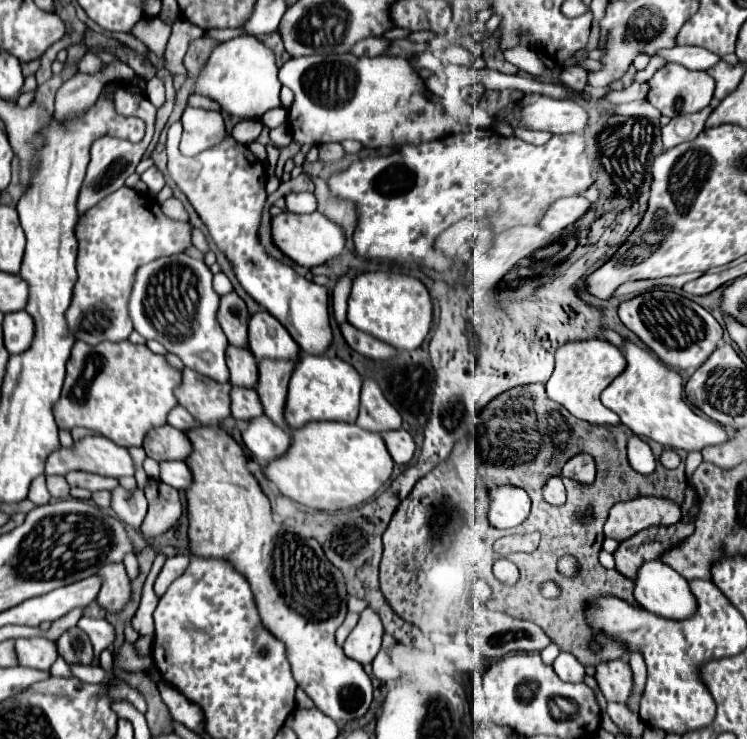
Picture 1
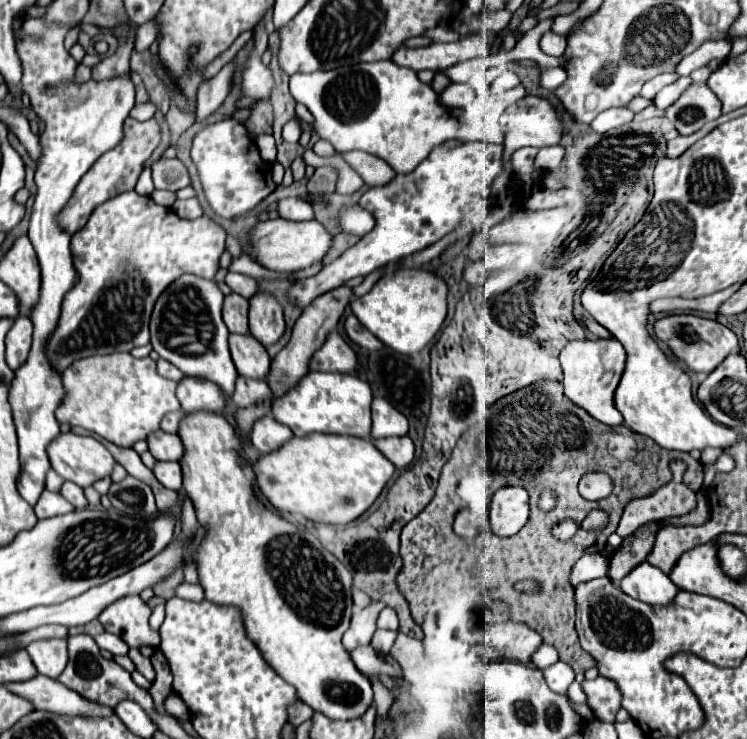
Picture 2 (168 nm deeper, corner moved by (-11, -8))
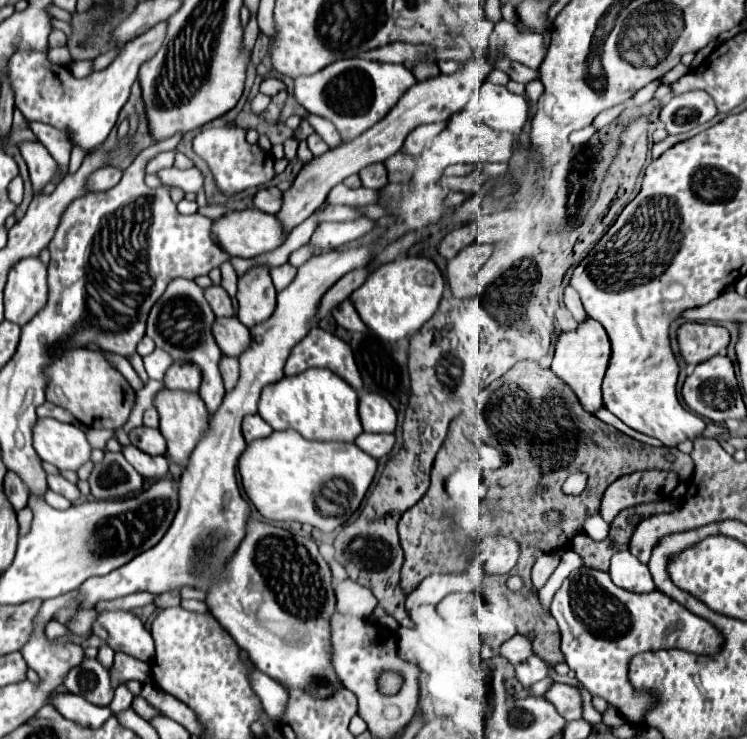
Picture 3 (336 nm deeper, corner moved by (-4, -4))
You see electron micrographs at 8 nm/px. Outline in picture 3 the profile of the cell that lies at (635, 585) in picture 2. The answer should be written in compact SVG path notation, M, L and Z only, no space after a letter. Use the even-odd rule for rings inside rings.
M618 551L610 561L610 577L614 585L620 585L626 591L650 593L654 591L654 581L644 563L640 563L630 551Z

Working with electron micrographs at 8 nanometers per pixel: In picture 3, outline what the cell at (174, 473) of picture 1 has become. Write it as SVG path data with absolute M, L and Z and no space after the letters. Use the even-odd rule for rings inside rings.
M122 445L122 453L128 463L146 479L162 479L168 475L168 461L166 457L152 457L134 445Z

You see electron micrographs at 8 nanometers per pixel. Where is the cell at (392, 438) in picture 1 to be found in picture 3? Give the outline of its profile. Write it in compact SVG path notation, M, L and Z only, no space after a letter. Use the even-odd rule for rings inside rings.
M362 433L354 441L362 451L366 451L370 457L380 459L394 447L394 435L390 433Z

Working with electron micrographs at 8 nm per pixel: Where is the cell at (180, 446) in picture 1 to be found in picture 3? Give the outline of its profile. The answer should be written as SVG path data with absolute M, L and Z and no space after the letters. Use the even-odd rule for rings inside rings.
M136 427L128 433L130 443L138 447L140 451L148 455L164 455L166 453L166 441L158 429L148 429L148 427Z

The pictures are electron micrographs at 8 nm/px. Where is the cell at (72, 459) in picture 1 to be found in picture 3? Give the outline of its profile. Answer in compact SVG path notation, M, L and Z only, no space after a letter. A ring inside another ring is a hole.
M36 419L32 427L32 443L42 461L58 469L76 471L82 463L90 461L90 445L84 431L58 419Z

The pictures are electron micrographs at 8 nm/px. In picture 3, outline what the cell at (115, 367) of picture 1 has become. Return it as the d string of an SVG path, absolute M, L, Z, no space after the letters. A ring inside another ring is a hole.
M72 349L56 359L56 363L48 367L48 389L44 389L44 393L46 401L68 409L86 427L110 431L126 423L136 399L134 389L122 373L118 373L100 353L90 349Z

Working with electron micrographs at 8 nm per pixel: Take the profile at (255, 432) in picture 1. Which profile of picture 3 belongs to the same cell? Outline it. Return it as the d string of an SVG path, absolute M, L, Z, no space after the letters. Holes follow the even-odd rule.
M246 415L244 423L242 423L242 435L246 439L246 443L260 439L260 437L268 437L272 433L272 427L260 417L260 415Z

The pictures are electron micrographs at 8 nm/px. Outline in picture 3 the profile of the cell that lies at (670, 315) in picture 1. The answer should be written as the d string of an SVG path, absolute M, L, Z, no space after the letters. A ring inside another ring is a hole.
M684 323L678 329L678 345L686 363L698 365L720 351L724 351L730 343L730 335L724 327L718 325L700 325L700 323Z

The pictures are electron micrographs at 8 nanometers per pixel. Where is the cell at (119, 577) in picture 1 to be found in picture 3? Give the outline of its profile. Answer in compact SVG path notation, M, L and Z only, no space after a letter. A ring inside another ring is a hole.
M130 611L100 613L92 633L102 637L114 651L122 651L140 661L152 661L156 653L150 631Z

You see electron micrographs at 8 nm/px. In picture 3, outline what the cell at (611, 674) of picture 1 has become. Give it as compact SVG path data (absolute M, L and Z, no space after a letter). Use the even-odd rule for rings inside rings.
M554 683L552 689L548 689L544 693L546 701L552 701L552 705L556 707L556 711L566 719L566 721L574 721L574 719L582 719L582 709L580 709L580 695L574 687L570 685L562 685L562 683Z

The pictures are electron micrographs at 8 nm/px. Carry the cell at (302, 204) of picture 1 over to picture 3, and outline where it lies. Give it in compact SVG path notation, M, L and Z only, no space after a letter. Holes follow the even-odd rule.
M264 187L264 189L258 189L256 195L252 197L252 203L254 203L256 209L274 215L274 213L278 213L280 203L282 203L280 189L278 189L278 187Z

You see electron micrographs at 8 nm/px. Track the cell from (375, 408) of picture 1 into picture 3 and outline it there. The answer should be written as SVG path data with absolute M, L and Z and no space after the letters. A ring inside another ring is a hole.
M362 393L358 407L360 407L360 423L366 433L394 433L396 411L382 395Z

